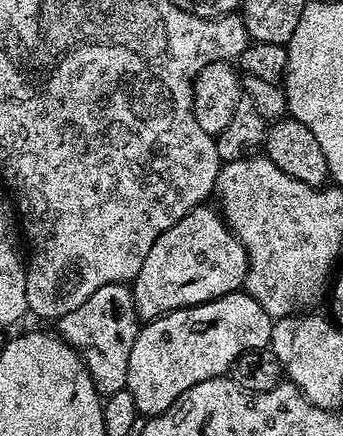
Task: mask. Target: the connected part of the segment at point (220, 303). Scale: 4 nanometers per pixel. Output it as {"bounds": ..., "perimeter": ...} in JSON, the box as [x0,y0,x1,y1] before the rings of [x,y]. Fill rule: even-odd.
{"bounds":[125,290,273,417],"perimeter":[[[243,290],[146,321],[133,342],[133,350],[129,350],[129,378],[125,389],[133,394],[140,417],[160,416],[185,390],[222,377],[241,353],[268,347],[272,323],[273,318]]]}

